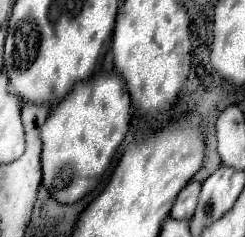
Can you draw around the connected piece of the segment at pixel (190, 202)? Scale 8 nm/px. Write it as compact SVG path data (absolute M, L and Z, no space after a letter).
M189 181L185 185L185 189L181 189L181 193L177 195L173 209L171 209L171 217L173 219L191 219L195 213L199 193L201 193L201 183Z

